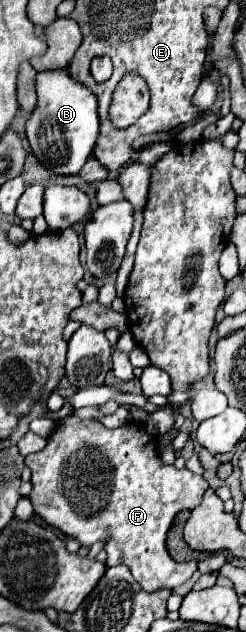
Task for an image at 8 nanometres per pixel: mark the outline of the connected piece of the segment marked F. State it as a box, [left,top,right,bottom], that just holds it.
[26,417,208,593]

